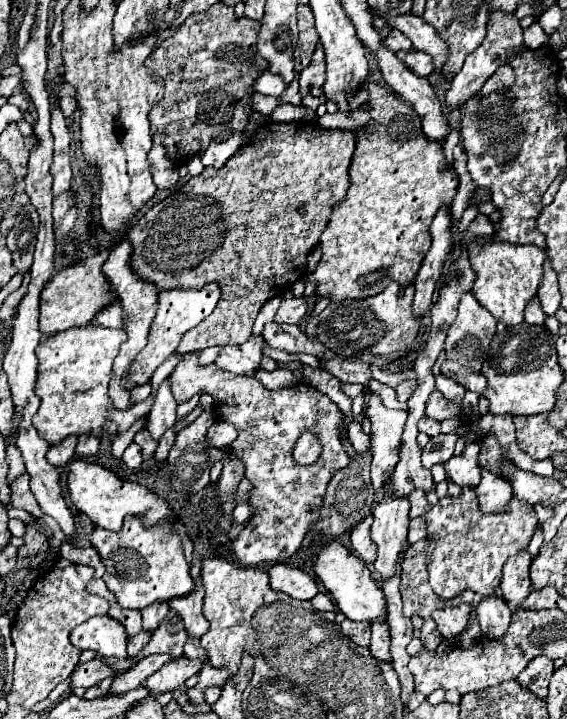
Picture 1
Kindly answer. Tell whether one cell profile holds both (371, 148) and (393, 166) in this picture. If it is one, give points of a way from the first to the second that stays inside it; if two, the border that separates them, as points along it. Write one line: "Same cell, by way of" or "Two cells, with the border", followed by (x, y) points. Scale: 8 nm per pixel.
Same cell, by way of (378, 163)

